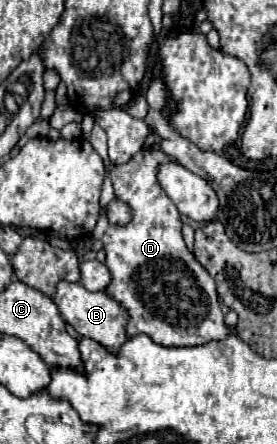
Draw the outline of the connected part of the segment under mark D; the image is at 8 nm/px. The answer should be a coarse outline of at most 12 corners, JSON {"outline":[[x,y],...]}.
{"outline":[[173,159],[111,167],[133,209],[103,235],[129,337],[163,347],[225,339],[213,277],[157,183]]}

